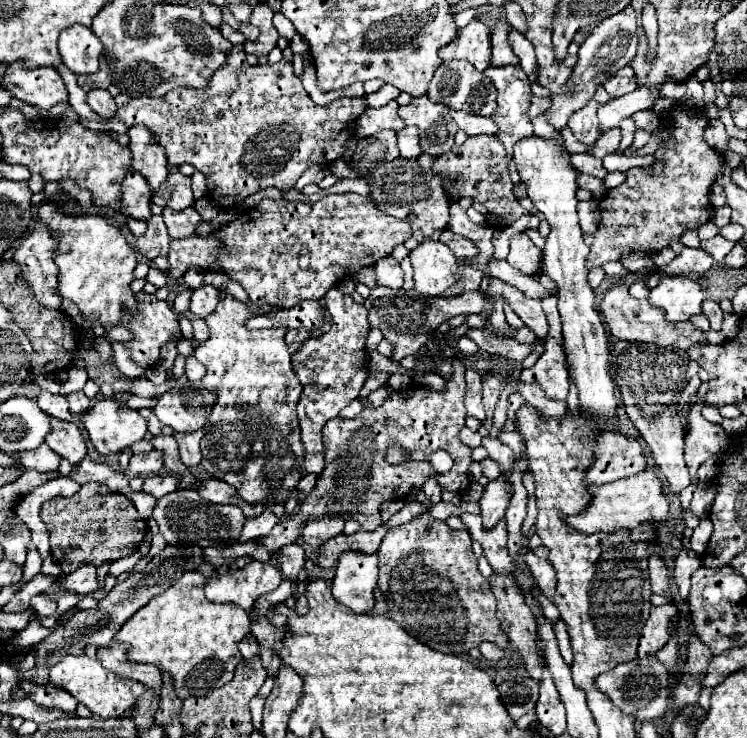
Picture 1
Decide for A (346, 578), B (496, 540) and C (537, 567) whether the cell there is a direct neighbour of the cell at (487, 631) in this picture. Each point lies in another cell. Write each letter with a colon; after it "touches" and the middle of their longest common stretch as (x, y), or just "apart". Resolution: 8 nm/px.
A: touches (378, 569)
B: touches (470, 535)
C: apart

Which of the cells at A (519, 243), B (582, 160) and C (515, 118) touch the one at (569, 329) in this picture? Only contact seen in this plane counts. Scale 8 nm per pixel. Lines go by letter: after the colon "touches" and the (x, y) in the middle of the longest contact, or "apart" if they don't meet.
A: touches (542, 259)
B: touches (573, 164)
C: touches (517, 142)

